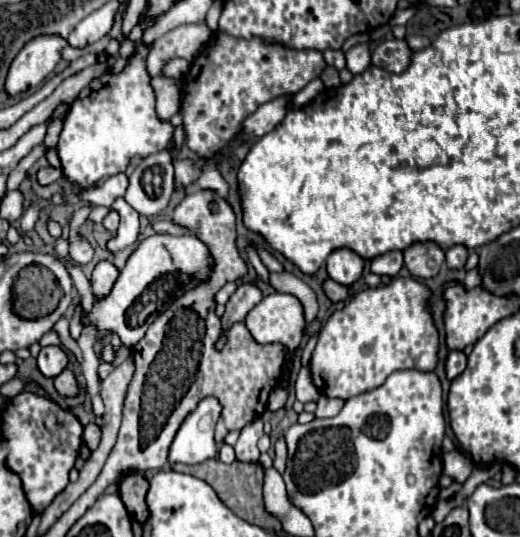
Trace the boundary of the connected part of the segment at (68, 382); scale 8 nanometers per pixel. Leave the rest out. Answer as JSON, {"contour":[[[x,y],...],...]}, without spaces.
{"contour":[[[65,368],[59,376],[55,376],[55,390],[61,396],[75,396],[77,394],[77,380],[69,368]]]}

